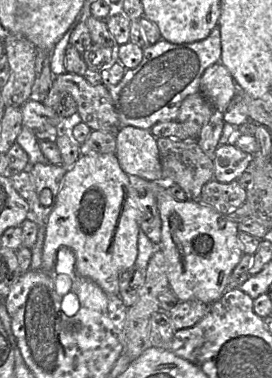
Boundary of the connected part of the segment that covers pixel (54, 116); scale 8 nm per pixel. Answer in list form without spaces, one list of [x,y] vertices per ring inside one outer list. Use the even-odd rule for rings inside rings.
[[[28,100],[22,107],[23,127],[30,130],[37,129],[43,125],[52,125],[59,132],[66,132],[72,135],[72,128],[82,120],[78,114],[69,118],[62,118],[52,108],[44,106],[41,102]]]

